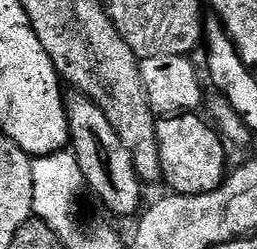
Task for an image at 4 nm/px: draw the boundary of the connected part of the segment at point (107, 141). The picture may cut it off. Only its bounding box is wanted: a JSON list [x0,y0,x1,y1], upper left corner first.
[66,92,142,218]

